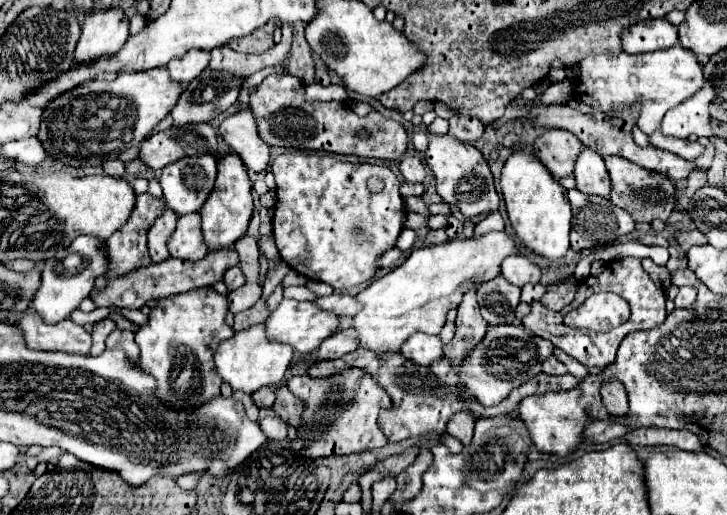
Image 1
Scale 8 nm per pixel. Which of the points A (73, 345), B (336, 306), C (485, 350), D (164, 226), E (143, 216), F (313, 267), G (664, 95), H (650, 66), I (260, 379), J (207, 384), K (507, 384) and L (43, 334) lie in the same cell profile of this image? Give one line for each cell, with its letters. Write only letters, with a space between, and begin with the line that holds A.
A L
B
C K
D
E
F
G H
I
J

